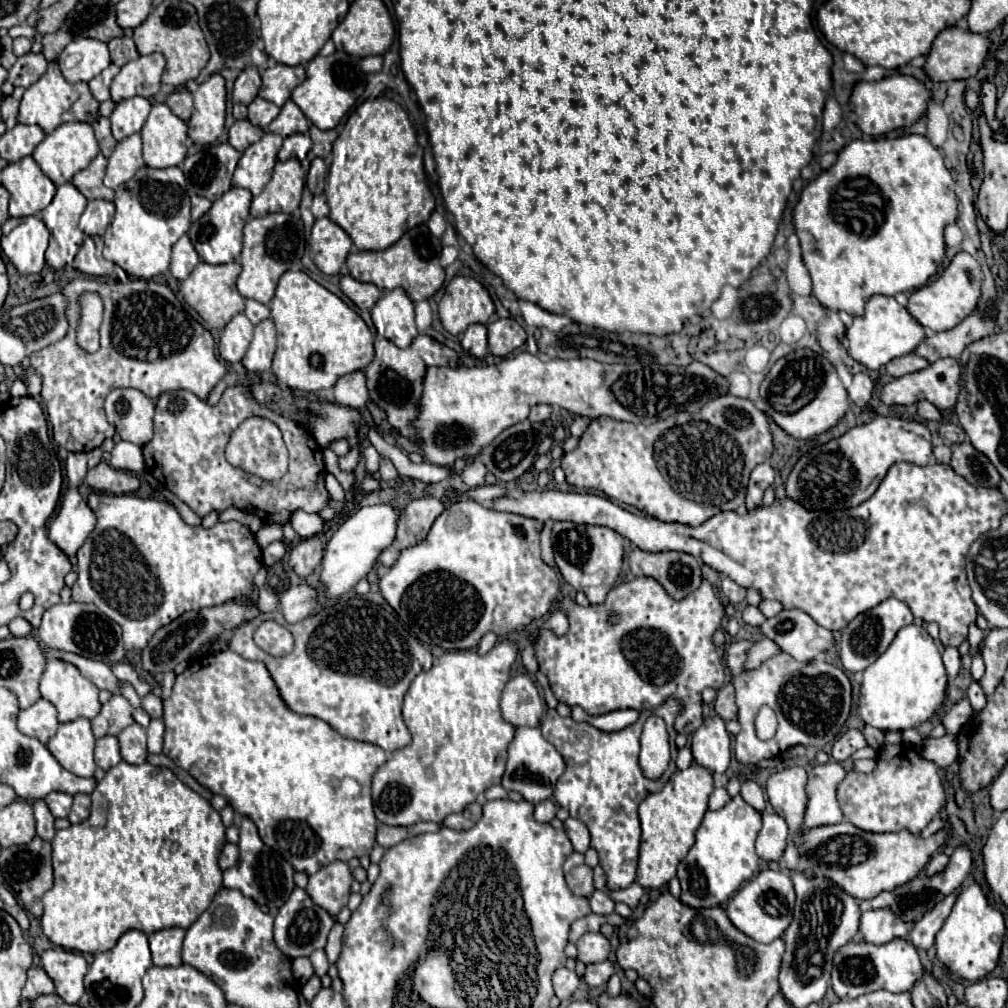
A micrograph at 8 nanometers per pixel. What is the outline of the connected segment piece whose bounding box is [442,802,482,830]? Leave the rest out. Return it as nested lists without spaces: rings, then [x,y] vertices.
[[[472,802],[462,812],[450,814],[442,824],[454,830],[466,830],[466,828],[472,828],[472,824],[476,824],[480,816],[482,816],[482,806],[478,802]]]

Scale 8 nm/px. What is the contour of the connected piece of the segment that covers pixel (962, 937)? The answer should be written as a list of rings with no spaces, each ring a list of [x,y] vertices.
[[[972,882],[964,888],[964,892],[958,896],[950,916],[946,918],[944,926],[936,934],[936,956],[940,962],[946,964],[946,968],[952,974],[958,974],[964,980],[980,980],[986,974],[990,974],[1000,956],[1000,946],[1004,940],[1004,916],[1002,912],[994,910],[988,904],[986,894],[982,892],[980,884]]]

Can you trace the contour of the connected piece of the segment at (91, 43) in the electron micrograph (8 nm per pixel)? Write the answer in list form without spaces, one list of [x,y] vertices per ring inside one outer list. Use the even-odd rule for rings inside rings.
[[[72,40],[60,54],[58,66],[68,82],[88,82],[110,66],[110,54],[100,40]]]

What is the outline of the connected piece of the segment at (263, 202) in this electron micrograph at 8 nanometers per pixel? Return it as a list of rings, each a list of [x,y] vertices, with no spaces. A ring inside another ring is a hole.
[[[298,159],[276,162],[272,180],[266,188],[252,200],[250,214],[266,216],[270,212],[294,212],[300,206],[300,196],[304,190],[304,170]]]

